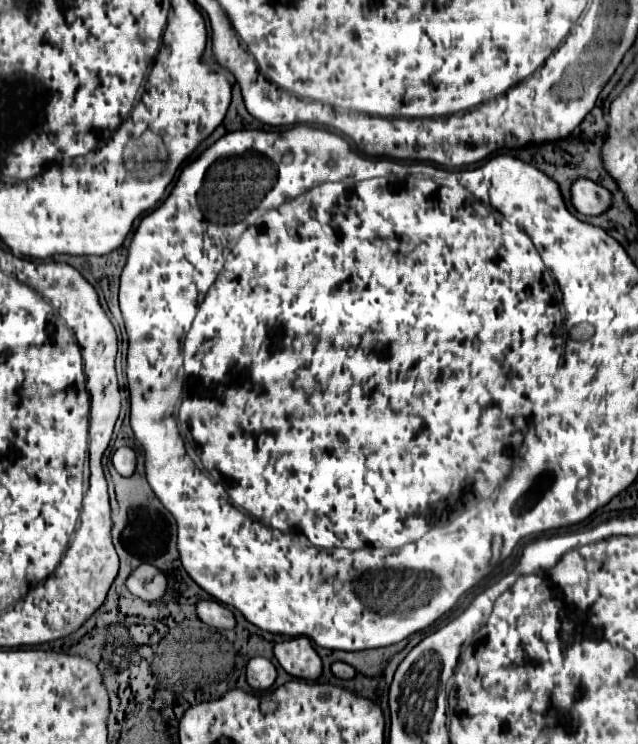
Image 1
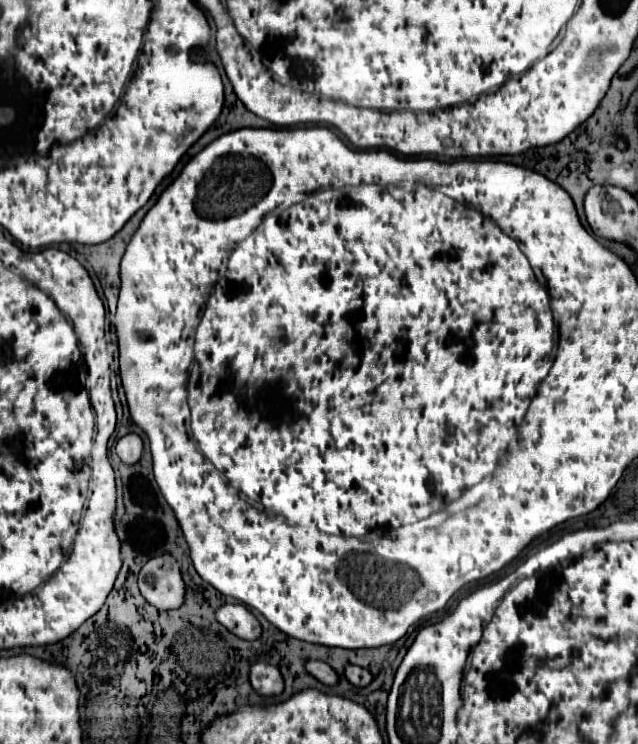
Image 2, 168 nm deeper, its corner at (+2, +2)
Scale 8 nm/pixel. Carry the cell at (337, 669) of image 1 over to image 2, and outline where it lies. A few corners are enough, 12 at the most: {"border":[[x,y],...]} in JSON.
{"border":[[353,664],[345,666],[345,678],[353,686],[371,682],[369,670]]}

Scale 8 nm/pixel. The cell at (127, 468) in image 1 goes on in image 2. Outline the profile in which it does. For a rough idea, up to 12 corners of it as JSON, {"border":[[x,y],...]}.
{"border":[[127,434],[115,450],[121,462],[139,462],[143,442],[137,434]]}

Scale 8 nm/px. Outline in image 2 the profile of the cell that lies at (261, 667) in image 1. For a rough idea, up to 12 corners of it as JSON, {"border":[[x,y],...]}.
{"border":[[267,662],[251,666],[249,682],[261,696],[283,692],[281,672]]}

